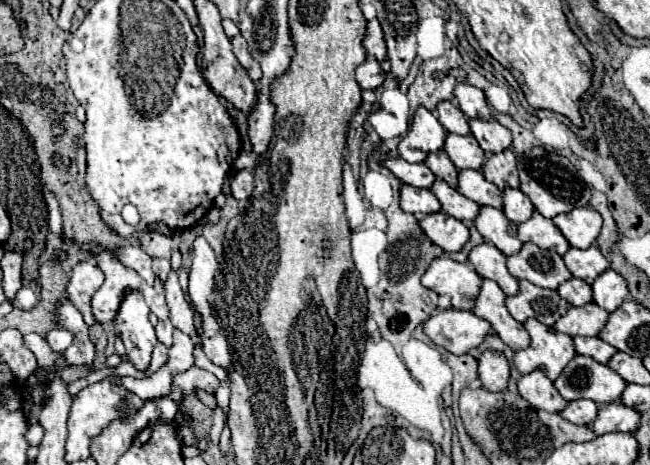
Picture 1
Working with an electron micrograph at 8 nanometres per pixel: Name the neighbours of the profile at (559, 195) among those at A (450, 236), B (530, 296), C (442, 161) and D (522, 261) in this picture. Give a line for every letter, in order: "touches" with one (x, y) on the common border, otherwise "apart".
A: apart
B: apart
C: apart
D: apart

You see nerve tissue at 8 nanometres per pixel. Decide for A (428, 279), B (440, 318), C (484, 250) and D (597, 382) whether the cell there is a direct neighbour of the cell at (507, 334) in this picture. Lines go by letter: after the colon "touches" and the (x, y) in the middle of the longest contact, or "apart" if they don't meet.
A: touches (476, 294)
B: touches (482, 319)
C: touches (497, 284)
D: apart

